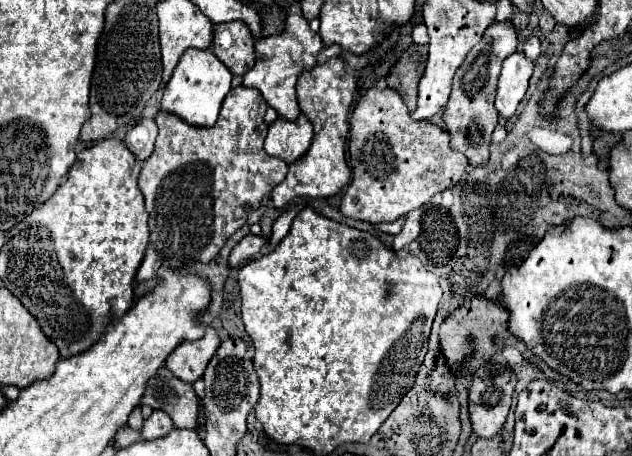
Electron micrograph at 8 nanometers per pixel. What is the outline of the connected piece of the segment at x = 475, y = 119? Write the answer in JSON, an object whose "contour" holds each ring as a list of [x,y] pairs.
{"contour":[[[493,22],[481,42],[467,54],[465,62],[459,66],[453,78],[453,92],[445,106],[443,120],[447,126],[447,132],[451,134],[451,148],[459,150],[467,156],[471,166],[483,166],[489,160],[489,144],[493,128],[497,126],[497,110],[493,106],[495,100],[495,86],[499,78],[499,66],[503,60],[513,54],[519,46],[517,34],[513,24],[507,22]]]}

